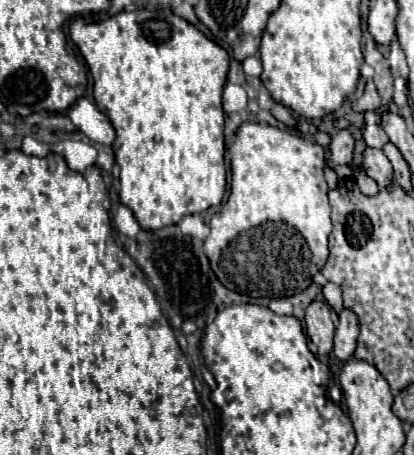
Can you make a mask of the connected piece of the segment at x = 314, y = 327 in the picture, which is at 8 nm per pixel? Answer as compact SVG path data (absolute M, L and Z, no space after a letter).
M313 301L305 311L307 335L319 355L327 355L333 349L335 323L331 317L331 307L325 301Z

